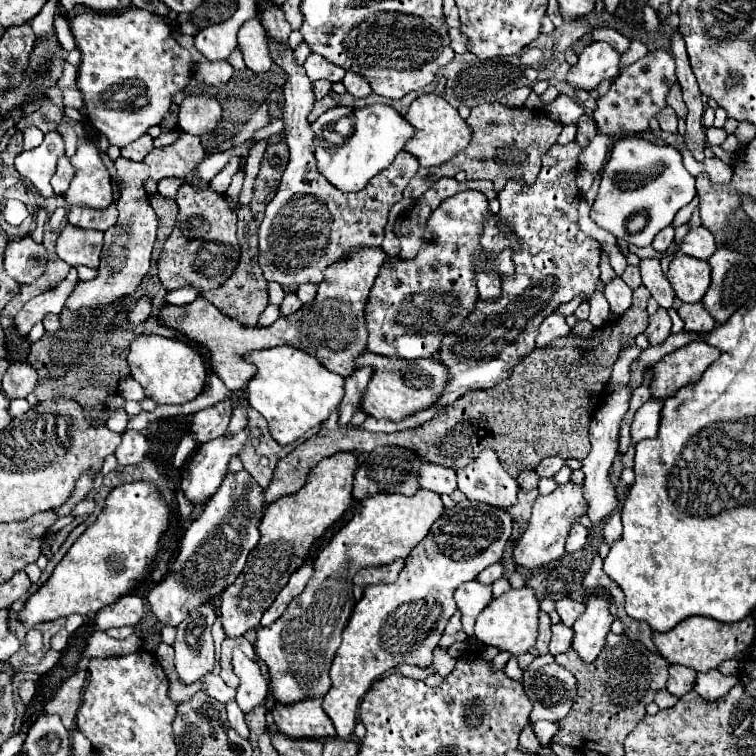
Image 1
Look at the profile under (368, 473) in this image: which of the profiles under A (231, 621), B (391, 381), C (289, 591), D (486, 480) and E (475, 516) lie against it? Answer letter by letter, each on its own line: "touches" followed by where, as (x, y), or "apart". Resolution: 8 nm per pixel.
A: touches (353, 477)
B: apart
C: apart
D: apart
E: apart

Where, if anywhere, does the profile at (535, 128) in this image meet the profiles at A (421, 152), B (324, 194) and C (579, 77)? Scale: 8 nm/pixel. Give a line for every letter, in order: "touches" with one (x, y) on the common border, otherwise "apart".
A: touches (456, 154)
B: touches (409, 181)
C: apart

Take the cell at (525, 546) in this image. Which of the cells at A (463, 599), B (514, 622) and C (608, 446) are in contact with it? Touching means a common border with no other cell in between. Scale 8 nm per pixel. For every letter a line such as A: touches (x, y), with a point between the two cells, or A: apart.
A: apart
B: apart
C: touches (585, 498)

